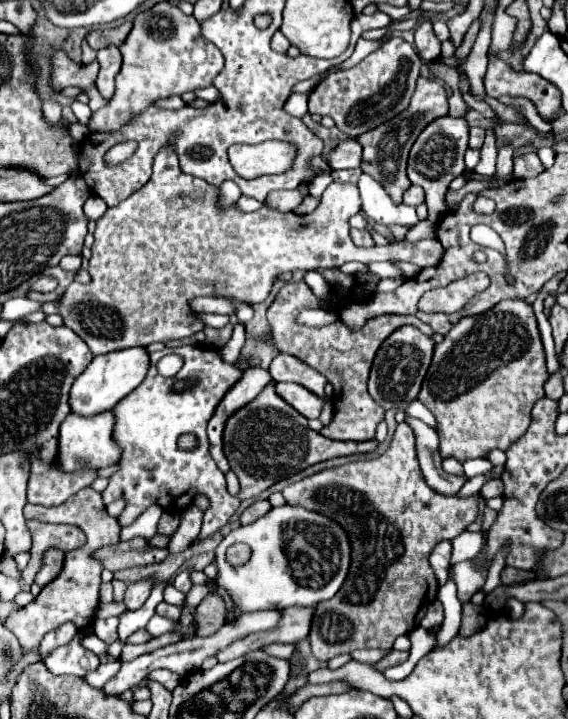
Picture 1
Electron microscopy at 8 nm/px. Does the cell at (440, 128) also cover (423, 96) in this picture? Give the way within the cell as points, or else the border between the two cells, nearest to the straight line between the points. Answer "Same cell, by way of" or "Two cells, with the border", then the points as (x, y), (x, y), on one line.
Two cells, with the border (412, 185), (407, 176), (407, 162), (411, 148), (415, 145), (418, 135), (420, 135), (428, 123), (448, 115)

